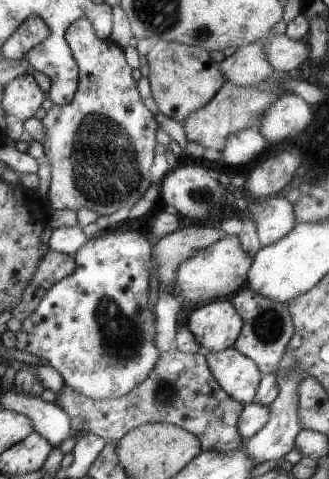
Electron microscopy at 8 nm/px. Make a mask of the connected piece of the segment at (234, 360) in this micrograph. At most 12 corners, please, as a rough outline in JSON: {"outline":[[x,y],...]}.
{"outline":[[231,347],[207,360],[229,396],[254,403],[263,373]]}

